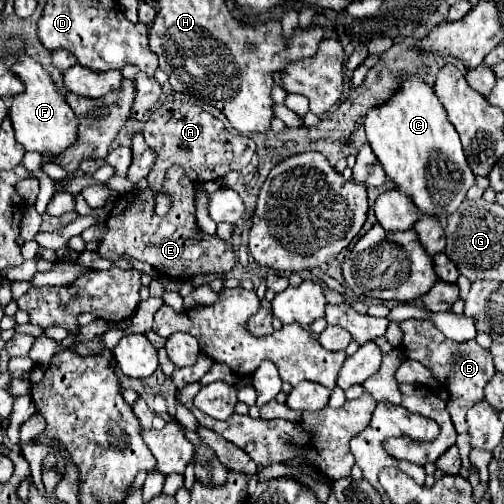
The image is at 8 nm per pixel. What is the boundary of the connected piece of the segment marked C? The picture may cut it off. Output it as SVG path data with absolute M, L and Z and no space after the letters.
M404 74L396 94L368 110L364 126L384 172L396 182L398 190L412 196L420 212L442 216L458 210L466 190L476 182L476 176L468 166L456 128L448 122L448 114L444 114L444 106L428 82L416 74Z

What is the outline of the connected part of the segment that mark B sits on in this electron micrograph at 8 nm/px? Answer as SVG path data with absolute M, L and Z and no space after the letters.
M404 320L400 322L402 328L402 348L406 358L418 360L424 364L432 376L444 386L450 394L448 400L448 412L452 416L454 428L458 432L468 432L468 422L466 422L466 410L480 398L484 398L484 386L494 376L494 360L490 350L484 350L476 340L468 342L454 342L446 338L430 320Z

